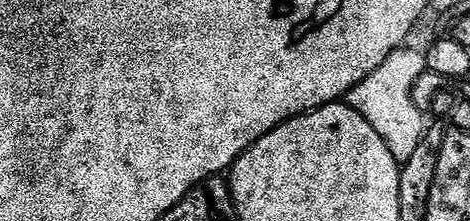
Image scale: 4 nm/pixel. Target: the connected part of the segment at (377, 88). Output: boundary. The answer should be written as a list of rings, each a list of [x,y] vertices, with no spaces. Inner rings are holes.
[[[400,48],[344,98],[348,105],[372,124],[373,130],[384,139],[399,163],[407,161],[416,151],[426,130],[425,114],[422,114],[412,100],[412,87],[415,86],[416,79],[425,76],[426,72],[425,54]]]

